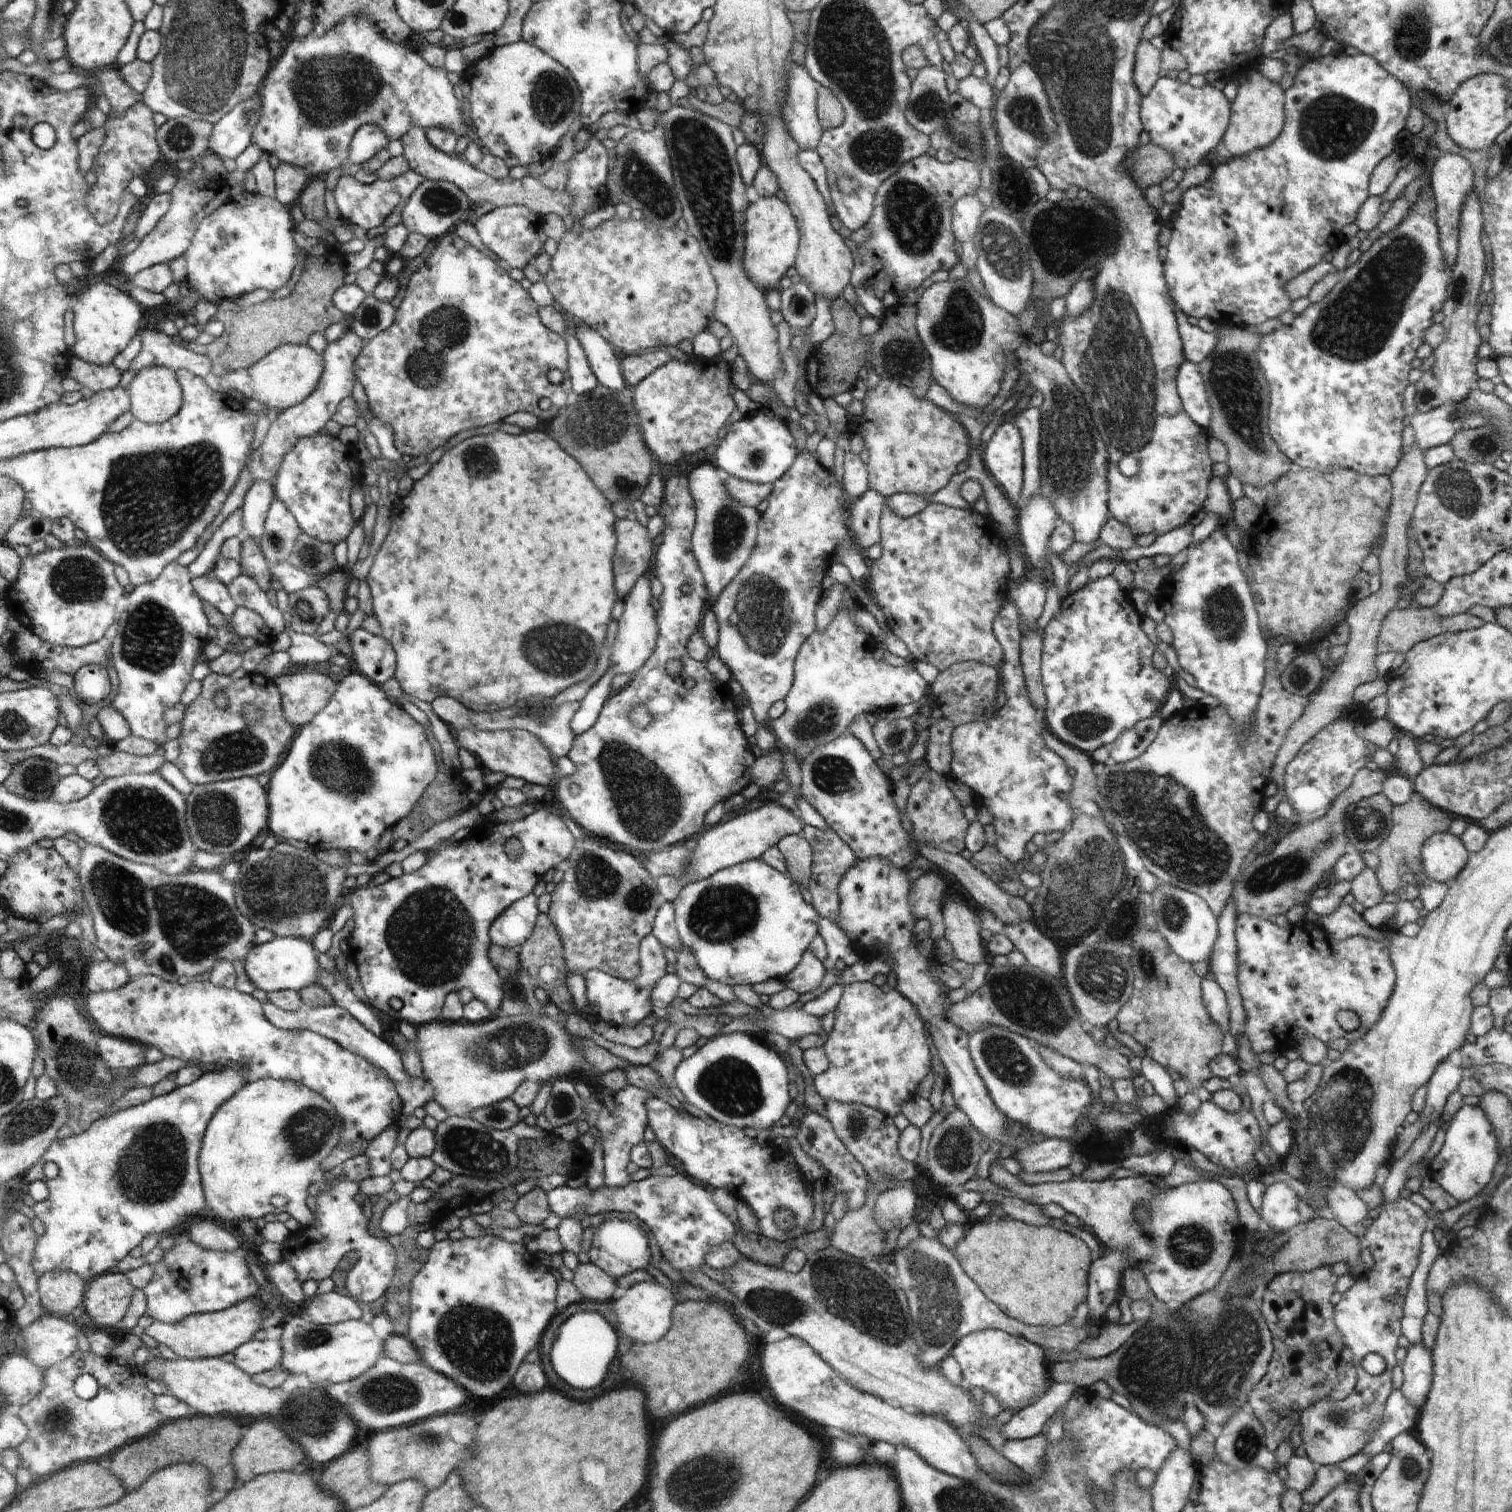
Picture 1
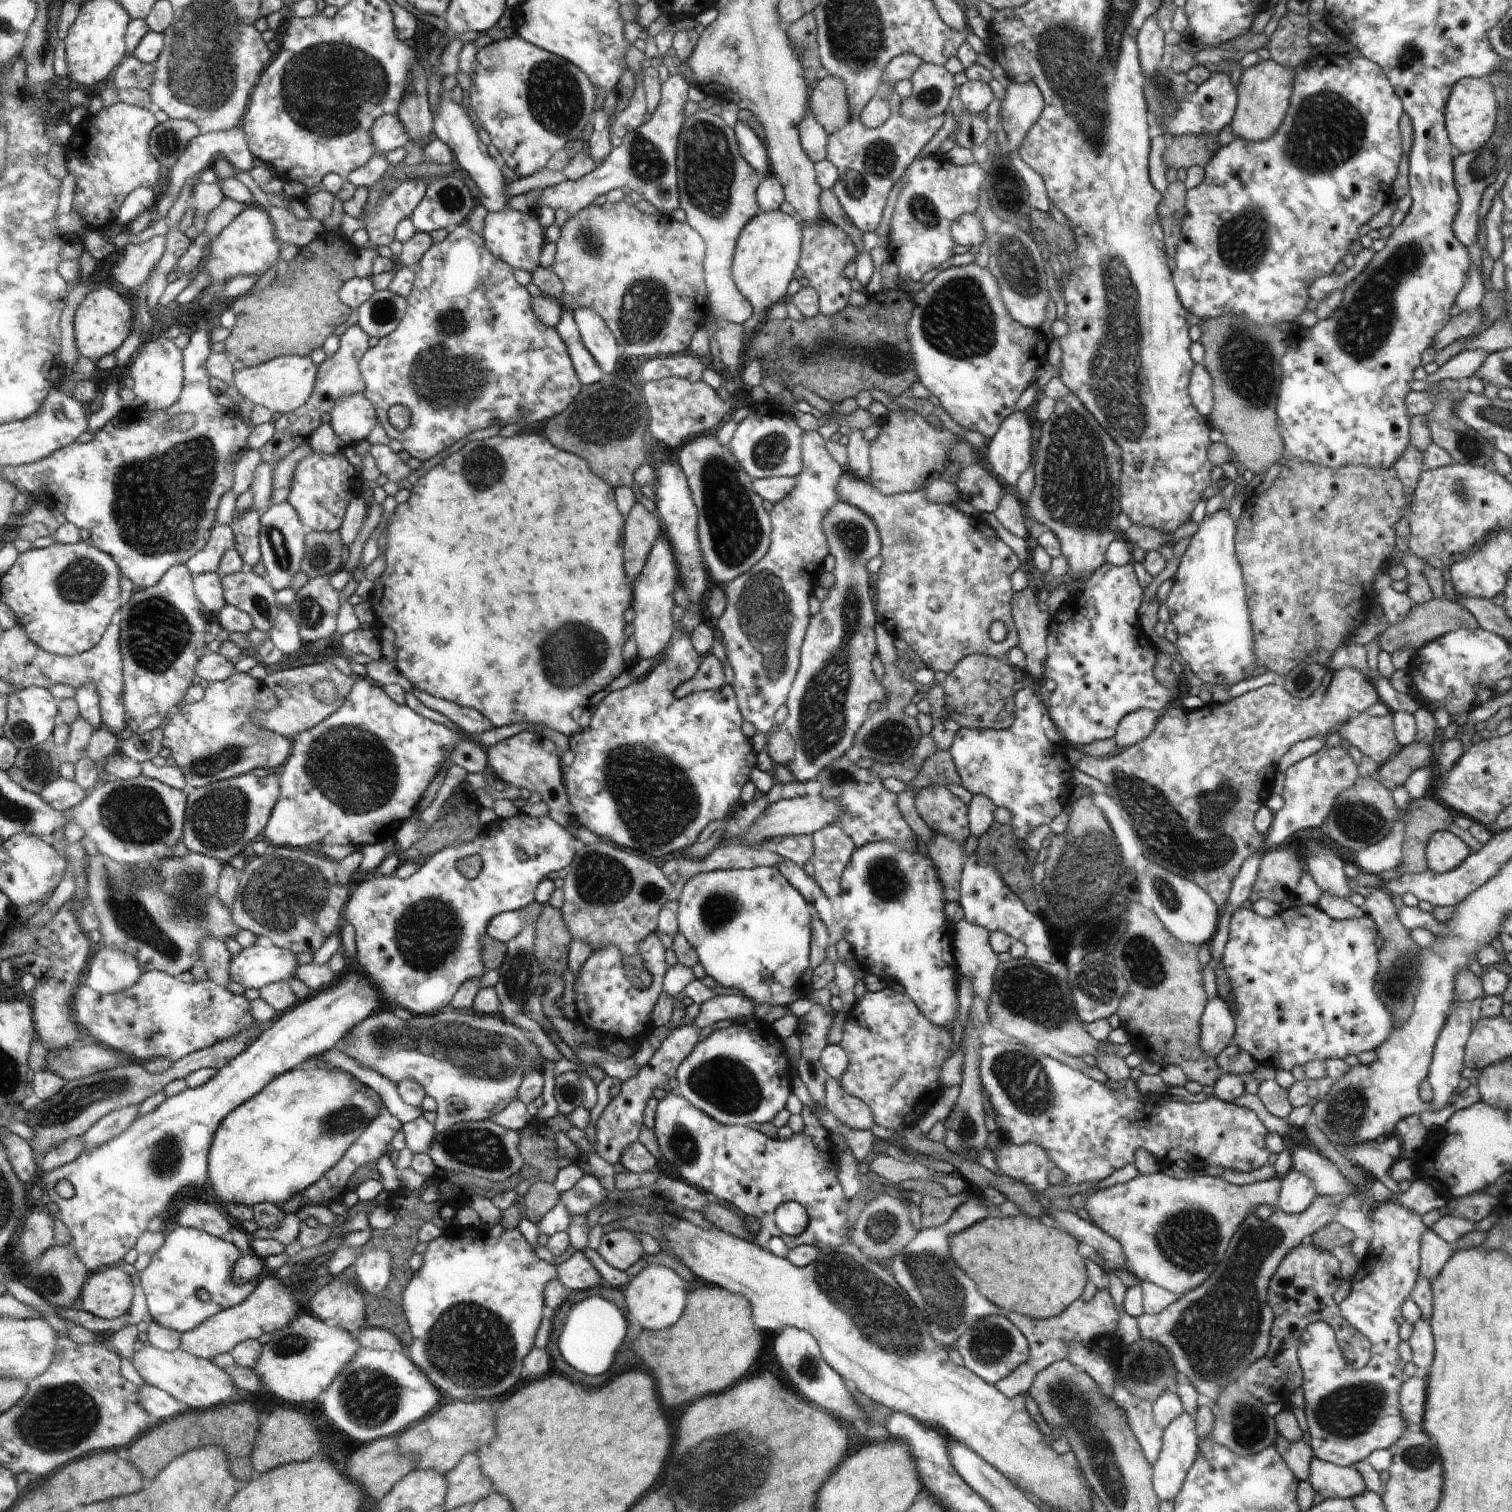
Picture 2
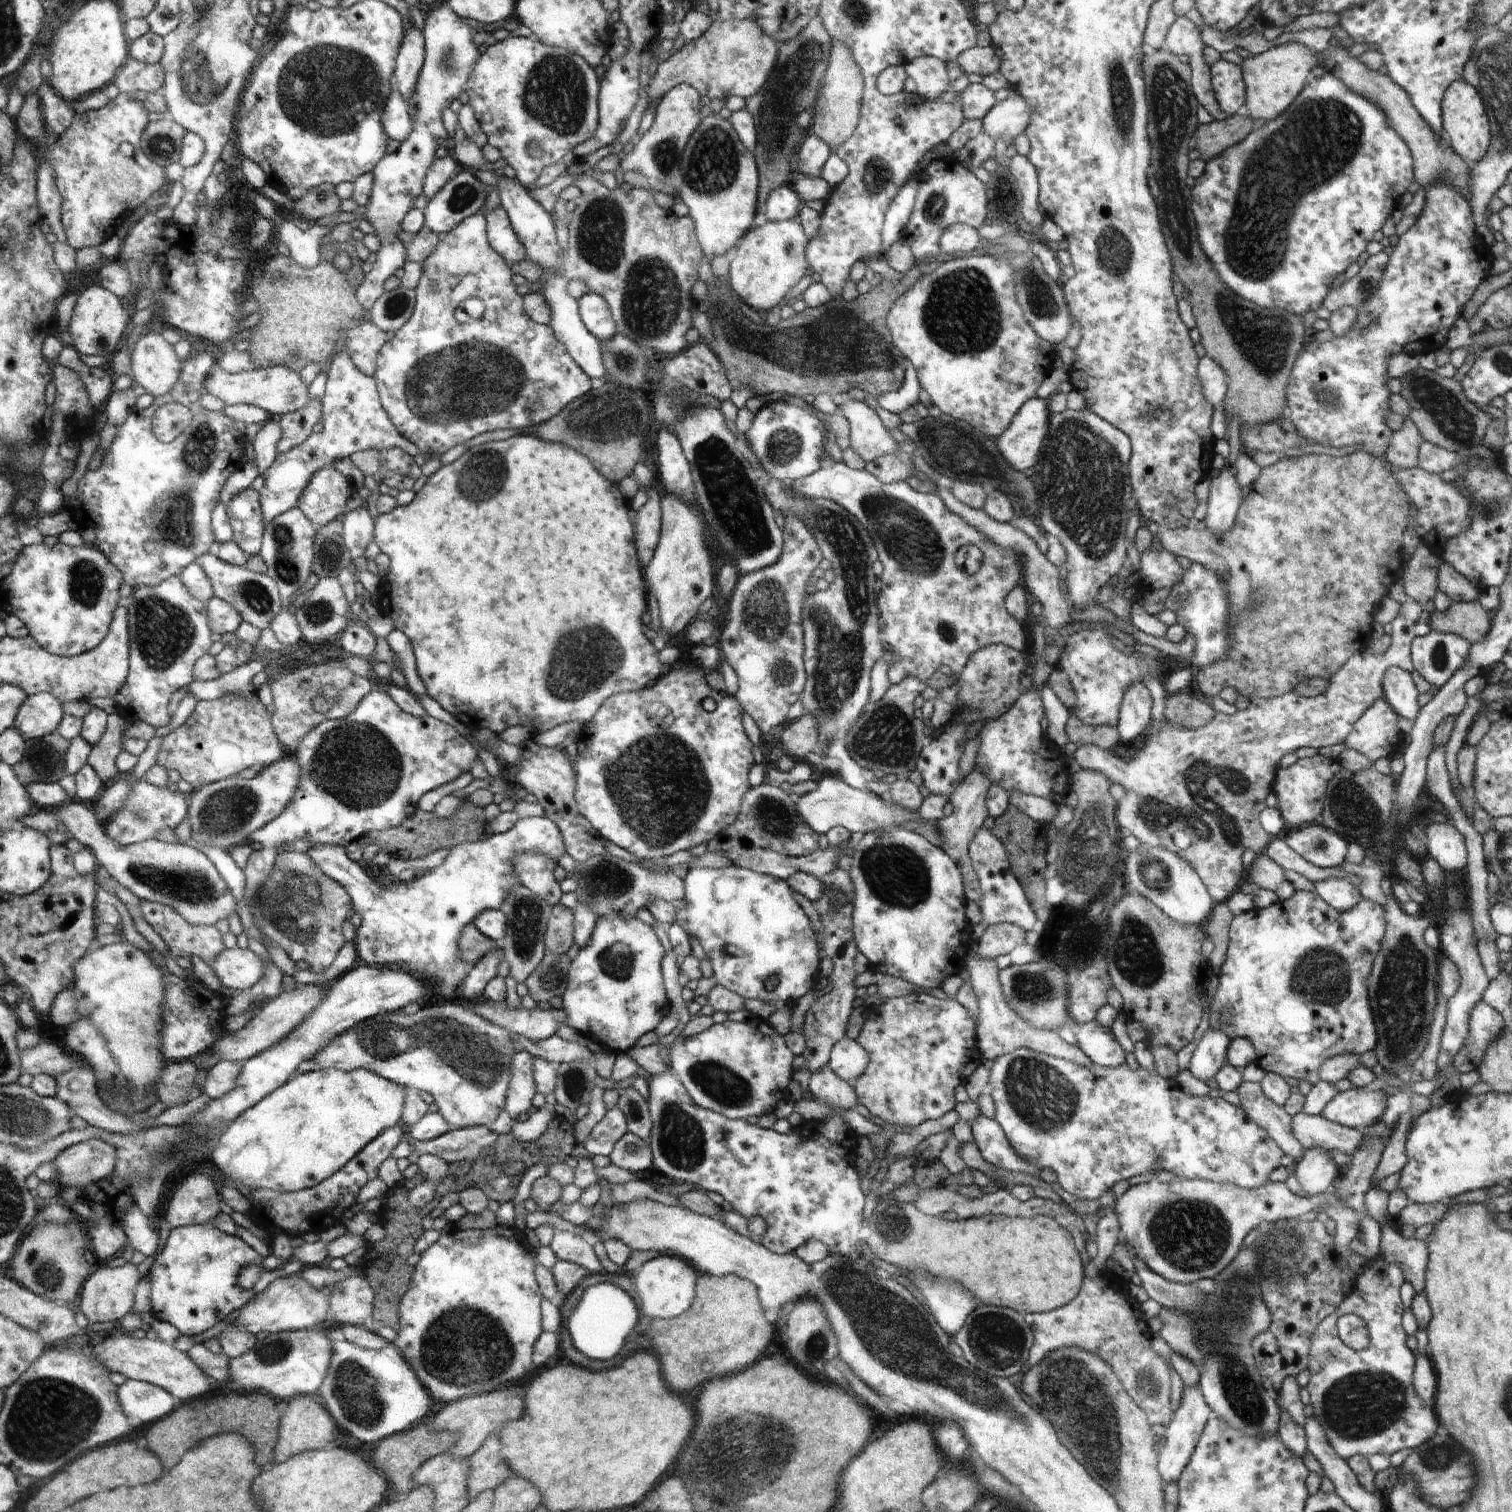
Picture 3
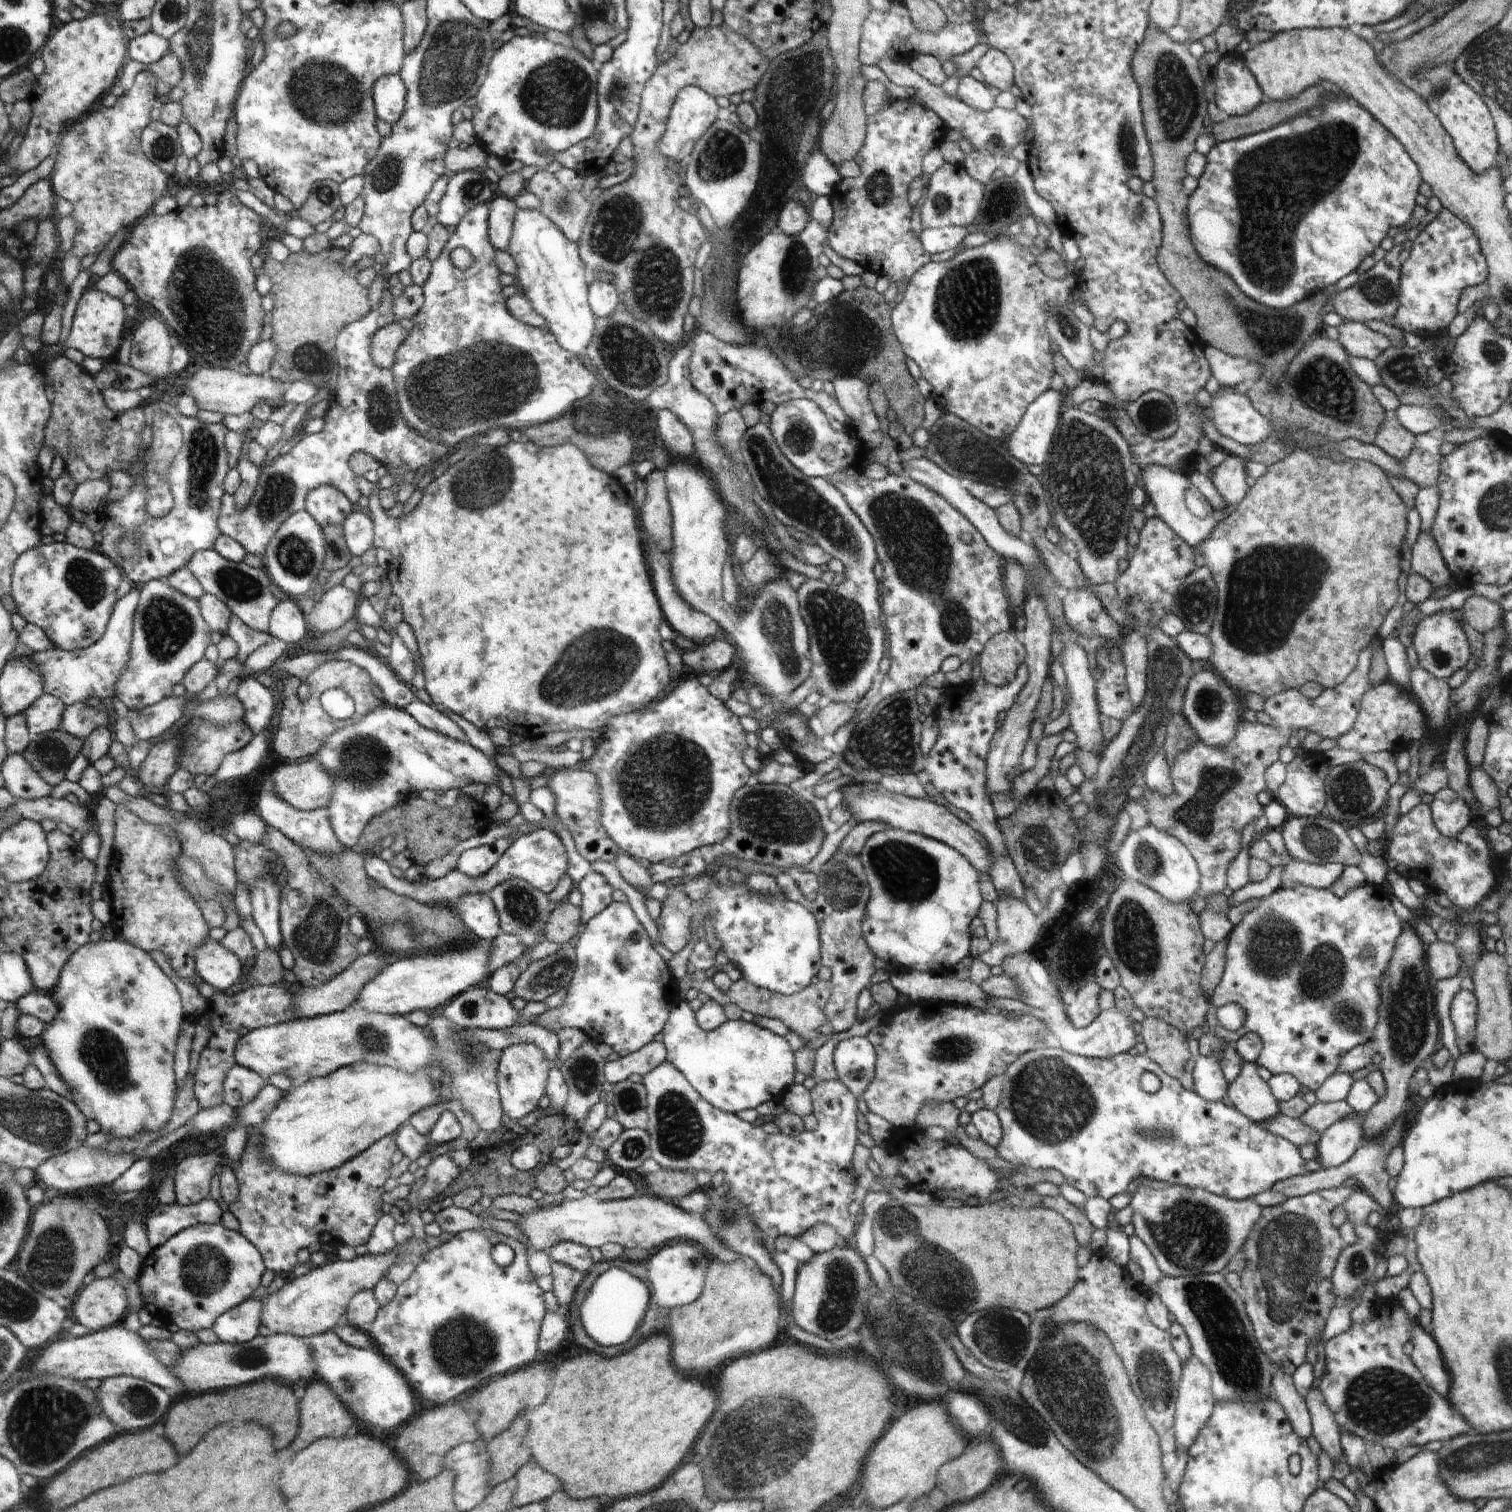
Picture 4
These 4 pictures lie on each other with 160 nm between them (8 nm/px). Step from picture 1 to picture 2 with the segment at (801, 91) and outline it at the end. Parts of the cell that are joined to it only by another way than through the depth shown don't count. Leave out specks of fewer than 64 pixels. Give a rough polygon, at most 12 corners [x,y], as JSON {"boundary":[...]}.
{"boundary":[[813,114],[799,126],[813,163],[827,158],[829,134]]}

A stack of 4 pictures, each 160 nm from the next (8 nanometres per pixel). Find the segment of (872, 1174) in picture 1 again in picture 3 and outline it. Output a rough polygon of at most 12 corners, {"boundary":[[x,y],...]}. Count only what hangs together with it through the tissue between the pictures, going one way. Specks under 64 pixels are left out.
{"boundary":[[827,1064],[811,1074],[815,1100],[848,1110],[858,1104],[854,1089]]}

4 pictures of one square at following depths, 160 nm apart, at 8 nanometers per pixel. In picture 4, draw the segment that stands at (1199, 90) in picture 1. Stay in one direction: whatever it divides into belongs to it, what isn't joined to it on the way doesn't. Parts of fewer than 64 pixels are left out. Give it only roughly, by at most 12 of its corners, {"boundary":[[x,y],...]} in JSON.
{"boundary":[[1240,58],[1212,68],[1213,101],[1225,116],[1245,115],[1265,94]]}

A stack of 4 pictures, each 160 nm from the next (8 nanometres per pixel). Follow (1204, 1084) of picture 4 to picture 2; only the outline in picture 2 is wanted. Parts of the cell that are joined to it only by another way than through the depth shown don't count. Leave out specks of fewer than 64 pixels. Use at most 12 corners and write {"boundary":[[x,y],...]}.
{"boundary":[[1222,997],[1207,999],[1199,1045],[1216,1058],[1235,1022]]}

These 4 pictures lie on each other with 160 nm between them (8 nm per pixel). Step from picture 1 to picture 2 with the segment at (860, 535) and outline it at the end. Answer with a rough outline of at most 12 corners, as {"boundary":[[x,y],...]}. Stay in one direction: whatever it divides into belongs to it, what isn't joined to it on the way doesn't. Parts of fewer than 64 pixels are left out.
{"boundary":[[851,503],[823,518],[834,585],[812,615],[780,725],[816,783],[885,688],[872,674],[866,564],[879,529]]}

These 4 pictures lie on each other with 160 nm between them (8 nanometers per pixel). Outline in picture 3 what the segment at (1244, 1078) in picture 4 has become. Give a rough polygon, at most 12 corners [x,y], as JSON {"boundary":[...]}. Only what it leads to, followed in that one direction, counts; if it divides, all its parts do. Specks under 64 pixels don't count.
{"boundary":[[1242,1081],[1235,1091],[1245,1115],[1266,1130],[1284,1154],[1303,1156],[1291,1116]]}

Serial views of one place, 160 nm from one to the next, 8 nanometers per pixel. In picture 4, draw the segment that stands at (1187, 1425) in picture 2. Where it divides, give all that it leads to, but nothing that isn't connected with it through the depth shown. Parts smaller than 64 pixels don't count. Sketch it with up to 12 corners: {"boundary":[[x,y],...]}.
{"boundary":[[1192,1355],[1177,1386],[1174,1434],[1186,1451],[1212,1414],[1208,1368]]}

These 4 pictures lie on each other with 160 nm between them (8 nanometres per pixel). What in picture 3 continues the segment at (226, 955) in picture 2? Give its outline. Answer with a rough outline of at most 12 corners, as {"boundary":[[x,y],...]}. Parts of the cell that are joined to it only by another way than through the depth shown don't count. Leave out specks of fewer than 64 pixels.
{"boundary":[[140,899],[174,958],[211,967],[226,948],[214,925],[189,925],[174,907]]}

